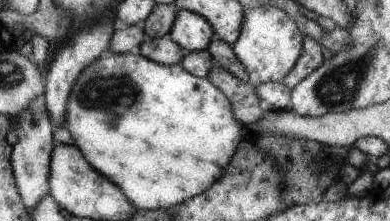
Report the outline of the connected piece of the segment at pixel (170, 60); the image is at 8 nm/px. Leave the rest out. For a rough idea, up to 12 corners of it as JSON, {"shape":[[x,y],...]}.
{"shape":[[167,34],[146,38],[136,52],[175,66],[190,51]]}

